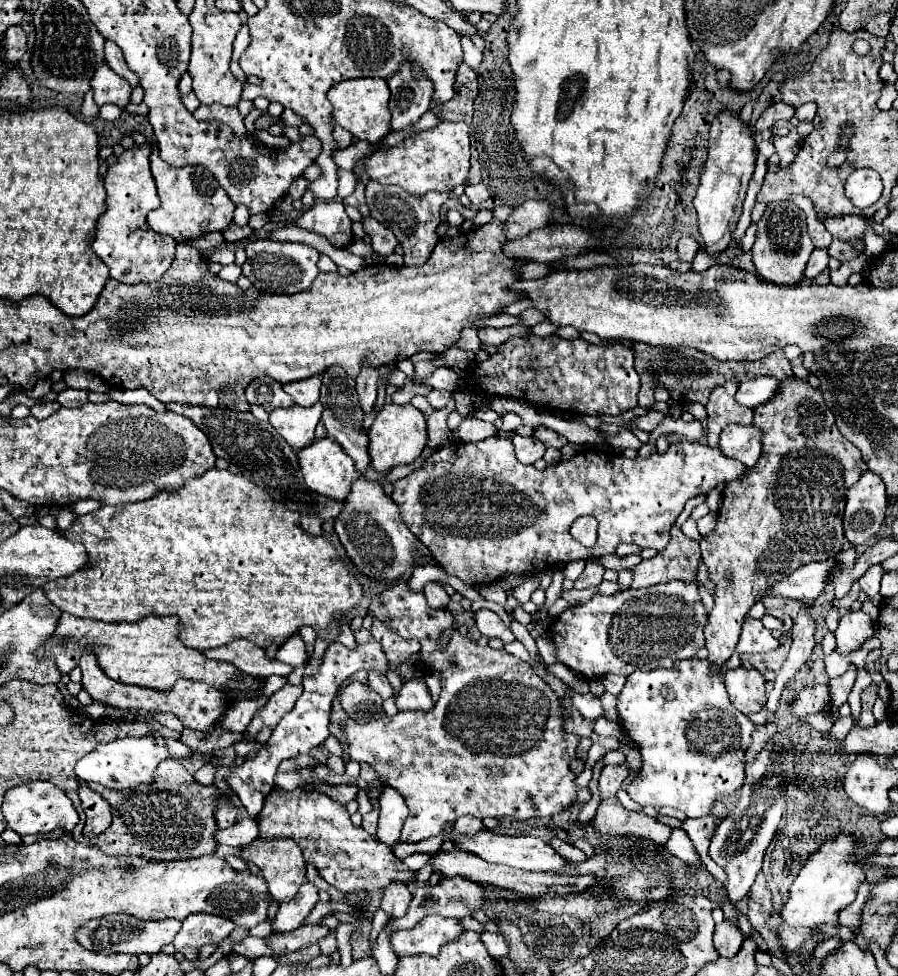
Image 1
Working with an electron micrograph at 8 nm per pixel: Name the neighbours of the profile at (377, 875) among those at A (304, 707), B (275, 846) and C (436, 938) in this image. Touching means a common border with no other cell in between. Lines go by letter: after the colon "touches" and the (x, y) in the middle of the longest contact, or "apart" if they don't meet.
A: touches (263, 802)
B: touches (290, 838)
C: apart

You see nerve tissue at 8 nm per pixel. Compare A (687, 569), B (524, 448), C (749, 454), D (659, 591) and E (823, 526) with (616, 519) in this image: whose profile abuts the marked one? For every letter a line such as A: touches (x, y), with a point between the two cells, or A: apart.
A: touches (669, 537)
B: touches (515, 455)
C: touches (732, 457)
D: apart
E: touches (737, 478)

